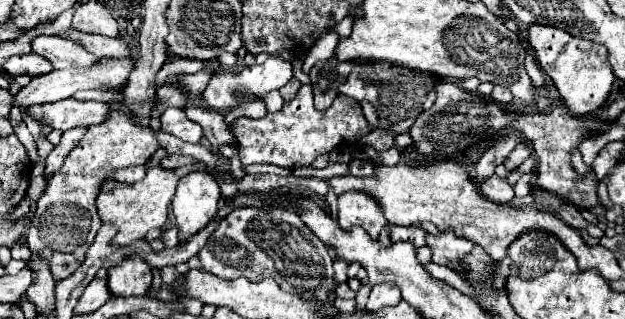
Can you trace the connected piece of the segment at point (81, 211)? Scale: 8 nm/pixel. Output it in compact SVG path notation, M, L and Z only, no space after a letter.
M111 111L111 117L101 123L101 125L91 125L87 129L87 133L83 135L83 139L75 145L75 149L67 155L63 167L59 171L53 173L53 177L47 183L47 191L45 195L37 201L37 211L35 211L35 219L29 227L29 235L27 235L27 243L29 249L33 251L33 255L41 255L49 261L50 269L55 281L63 281L67 279L71 273L75 273L75 269L85 261L85 253L91 247L99 227L103 223L99 223L99 215L97 215L97 207L95 207L95 199L99 195L99 189L105 181L115 179L113 173L117 169L125 169L125 167L135 167L135 165L145 165L149 161L149 157L159 149L157 139L153 137L153 131L149 129L141 129L137 125L133 125L125 115Z

